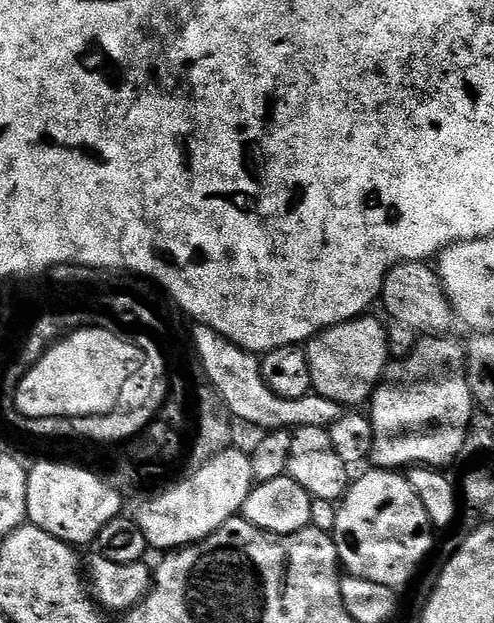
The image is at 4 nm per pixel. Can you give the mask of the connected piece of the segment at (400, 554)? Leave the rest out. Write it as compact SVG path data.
M388 468L373 469L373 474L364 474L351 483L350 489L339 503L336 527L330 533L338 548L340 565L353 578L361 578L374 584L401 588L420 570L420 565L432 550L434 527L426 512L426 504L418 500L418 492L408 483L403 473Z

